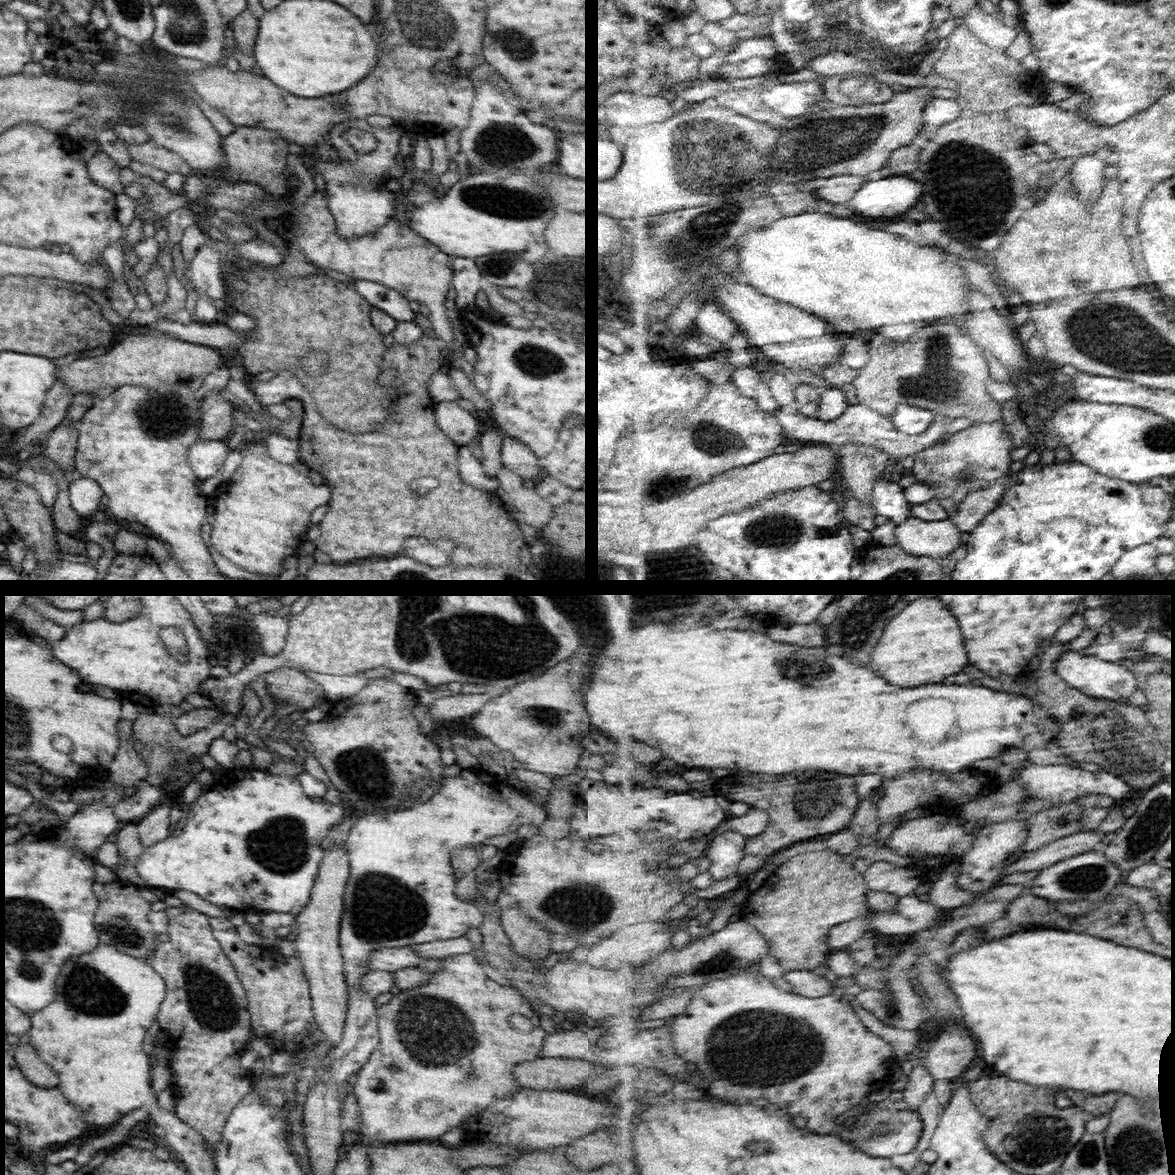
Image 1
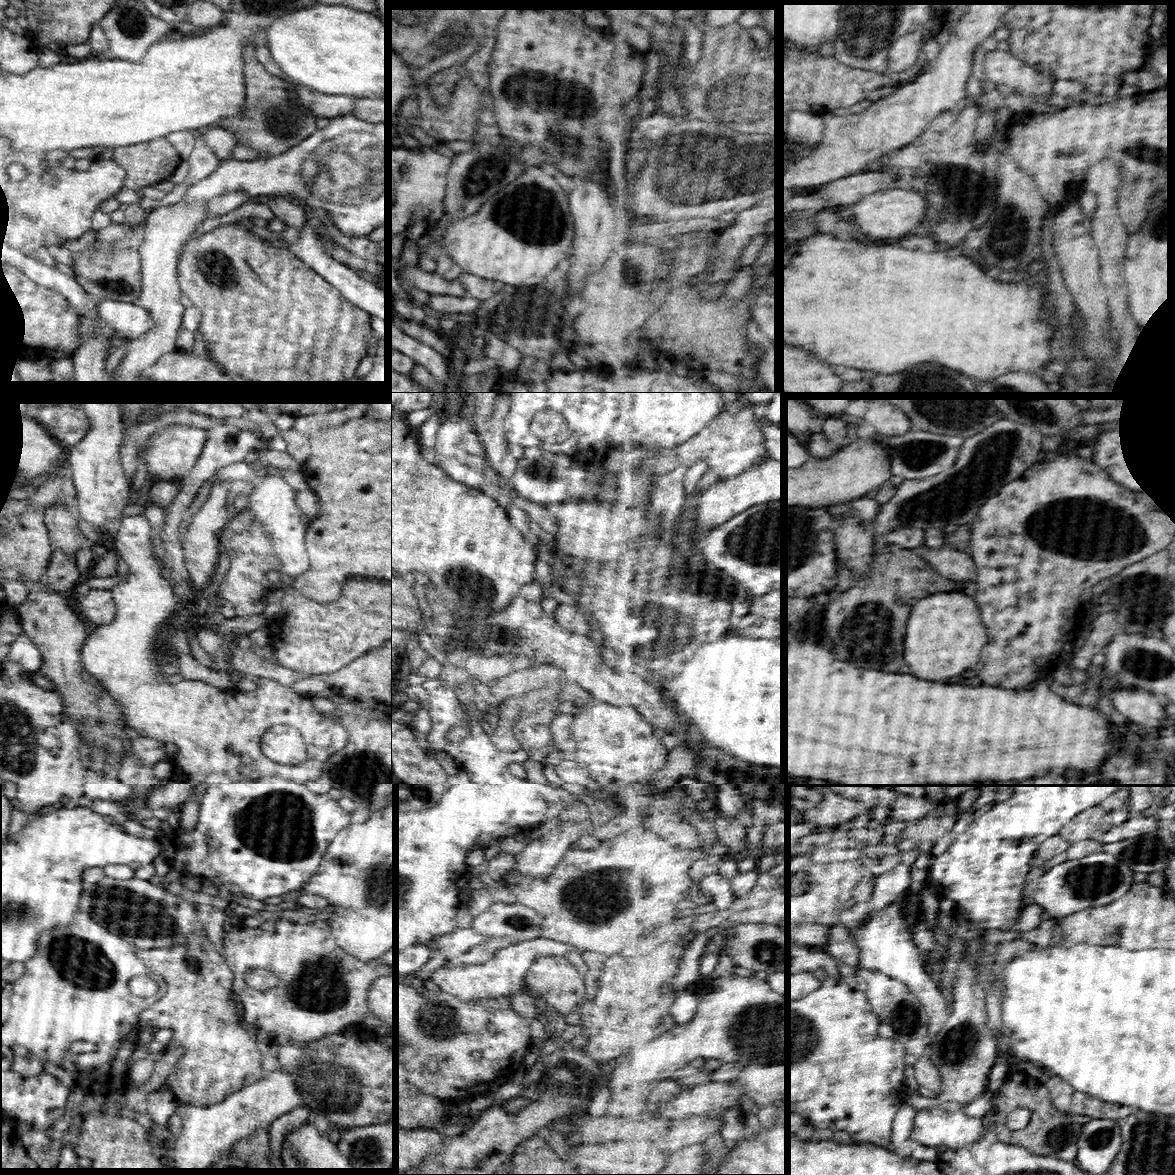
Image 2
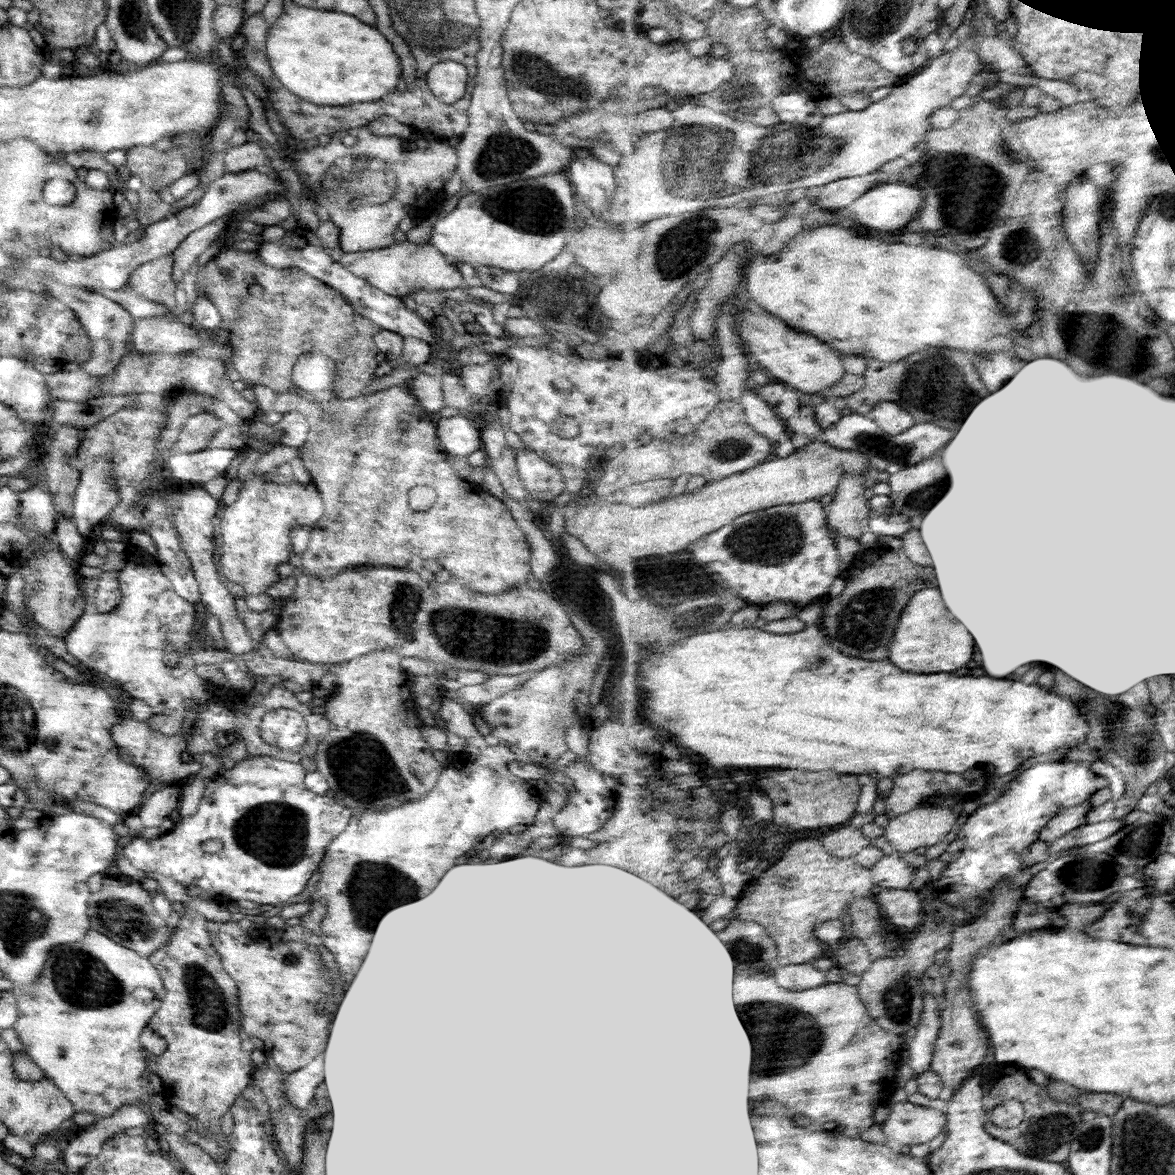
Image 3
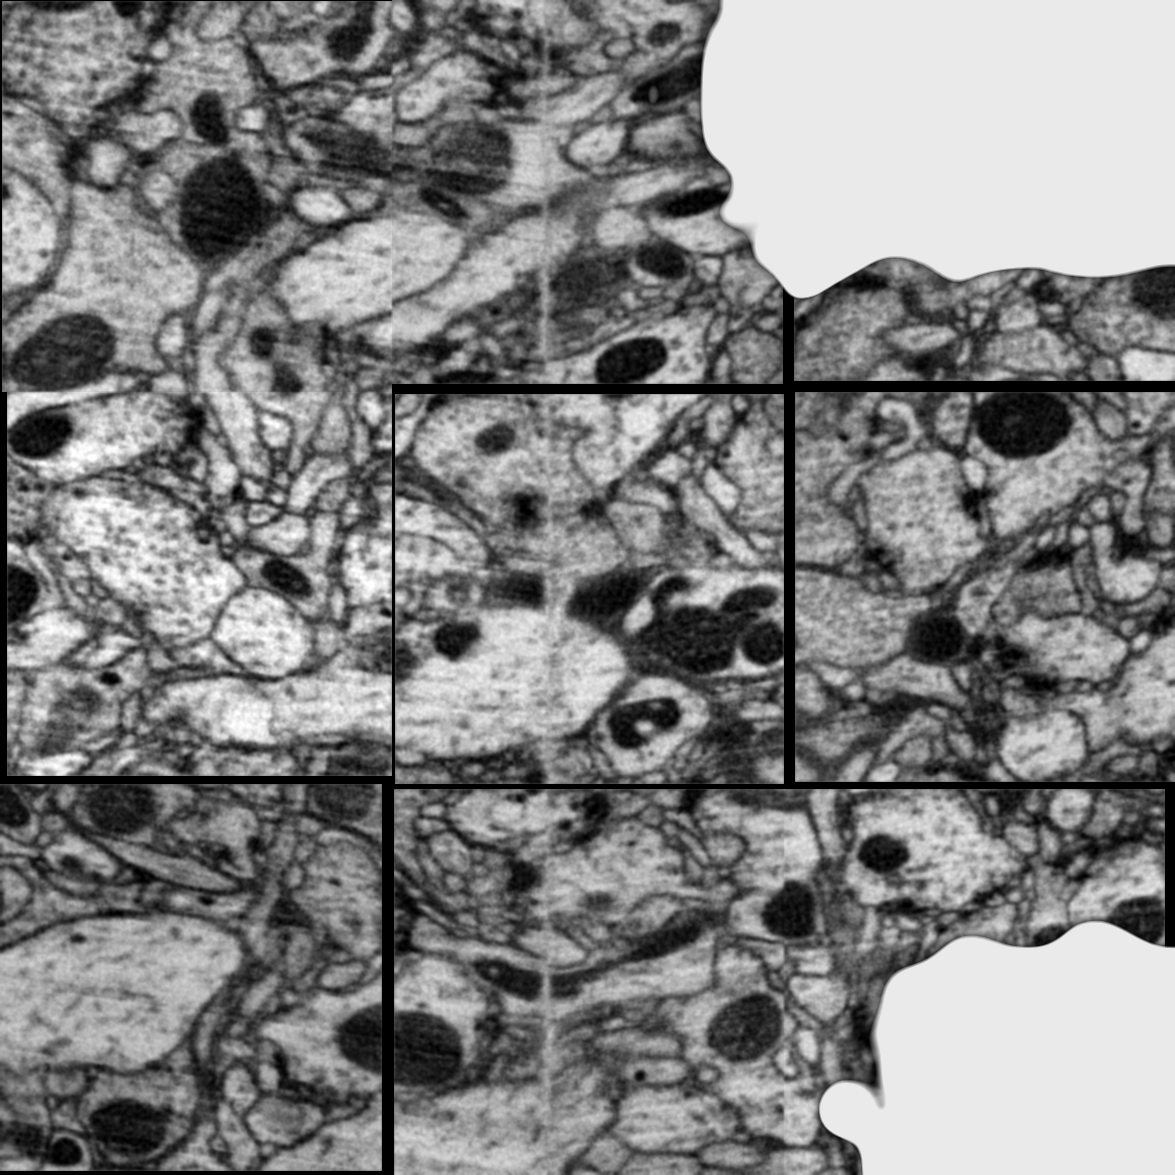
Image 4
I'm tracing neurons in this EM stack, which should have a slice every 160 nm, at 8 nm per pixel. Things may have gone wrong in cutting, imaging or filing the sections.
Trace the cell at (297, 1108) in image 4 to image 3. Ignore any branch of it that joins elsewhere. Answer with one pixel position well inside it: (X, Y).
(909, 1124)

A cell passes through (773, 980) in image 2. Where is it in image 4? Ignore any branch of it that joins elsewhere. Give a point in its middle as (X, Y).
(334, 977)

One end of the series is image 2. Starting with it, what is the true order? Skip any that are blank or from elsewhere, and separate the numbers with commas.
2, 3, 1, 4

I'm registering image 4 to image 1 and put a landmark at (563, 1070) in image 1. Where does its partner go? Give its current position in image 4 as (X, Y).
(618, 1068)

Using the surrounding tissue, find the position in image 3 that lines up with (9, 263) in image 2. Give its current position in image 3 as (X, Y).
(17, 274)

